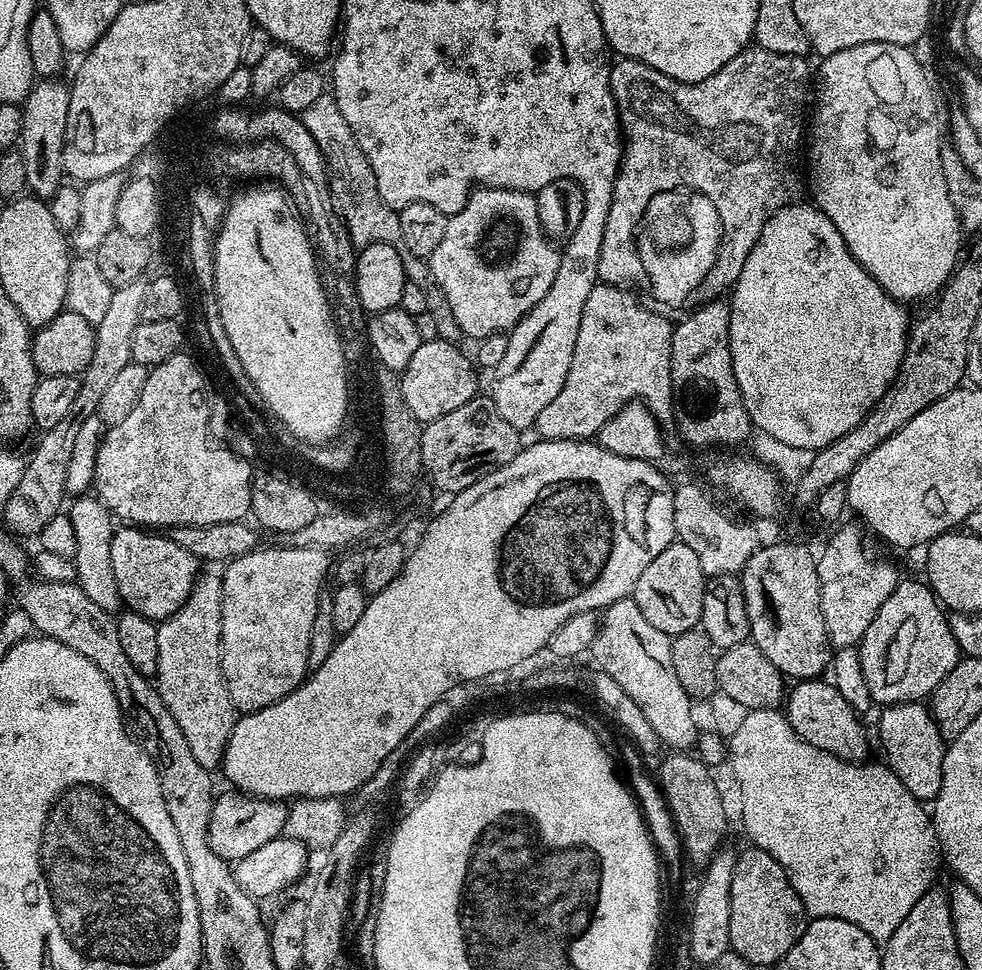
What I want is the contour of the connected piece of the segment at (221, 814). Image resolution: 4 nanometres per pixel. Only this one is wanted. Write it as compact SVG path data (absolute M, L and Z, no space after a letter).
M227 790L215 797L212 802L208 845L222 859L235 862L246 858L246 854L258 850L266 842L281 835L286 822L288 808L279 800L266 800L259 796L245 794L239 790Z

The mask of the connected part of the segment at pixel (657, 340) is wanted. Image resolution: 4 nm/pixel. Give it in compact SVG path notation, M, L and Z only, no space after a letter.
M597 282L594 290L590 290L590 298L586 298L586 306L582 309L578 342L574 342L574 358L570 358L566 382L562 382L562 390L558 390L558 395L536 419L534 432L537 432L535 435L539 439L591 441L598 436L606 422L632 401L643 401L660 422L673 419L670 366L673 321L656 312L655 307L647 303L639 304L631 294L623 287L603 282Z

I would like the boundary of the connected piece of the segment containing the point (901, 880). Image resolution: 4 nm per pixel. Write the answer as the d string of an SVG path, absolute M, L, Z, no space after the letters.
M776 708L749 710L742 722L742 727L734 730L734 734L727 737L726 741L727 746L733 749L737 775L744 788L742 828L744 828L745 834L752 839L749 841L755 847L770 854L770 858L774 858L778 862L778 866L782 866L790 886L794 886L794 890L802 902L805 913L812 918L821 916L822 918L842 918L846 922L854 922L854 926L858 926L858 930L866 930L866 934L870 934L872 940L888 941L894 934L894 930L898 930L898 926L902 926L902 921L906 918L906 914L910 914L914 902L918 902L918 898L922 898L922 894L926 894L926 890L930 887L928 868L924 865L924 848L920 845L921 801L914 799L910 790L906 790L906 786L902 786L902 782L893 774L887 763L872 764L873 762L843 760L834 754L826 754L826 750L818 750L818 746L810 746L810 742L806 742L790 726L787 715Z

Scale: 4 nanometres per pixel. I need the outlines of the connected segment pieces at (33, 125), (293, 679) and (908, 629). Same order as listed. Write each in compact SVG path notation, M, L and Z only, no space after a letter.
M40 78L33 83L23 100L22 134L18 151L26 166L26 182L31 195L47 202L65 183L64 139L66 138L66 114L70 114L69 85L60 78Z
M257 546L248 553L236 556L223 565L222 571L222 638L220 653L222 654L222 674L226 678L226 686L230 690L230 698L234 702L237 713L257 712L282 698L286 698L293 690L299 688L309 675L310 669L307 655L310 653L310 636L314 625L315 615L318 614L319 600L325 591L324 579L330 576L329 553L318 548L284 549L277 546L263 548Z
M923 579L904 580L882 602L858 649L866 686L877 705L911 704L931 697L962 653L948 625L949 613Z

